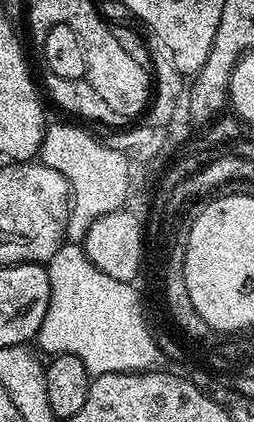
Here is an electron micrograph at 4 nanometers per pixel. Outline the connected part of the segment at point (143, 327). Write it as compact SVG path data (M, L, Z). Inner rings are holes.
M66 241L47 263L51 296L47 316L43 316L43 324L35 339L38 351L46 350L46 355L70 354L83 360L83 368L87 368L90 376L98 374L140 374L152 370L158 365L159 351L149 327L146 311L141 311L141 298L137 295L133 282L114 280L105 272L99 272L95 264L85 254L78 243Z

